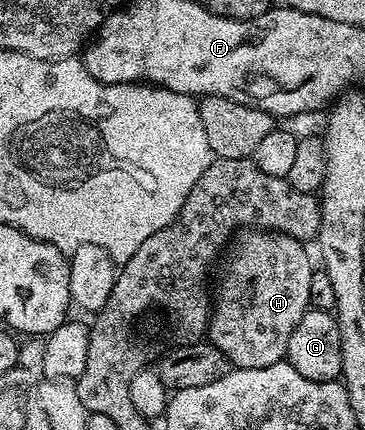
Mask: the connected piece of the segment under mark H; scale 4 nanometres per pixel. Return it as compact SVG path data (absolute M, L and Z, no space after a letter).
M256 227L242 232L232 242L228 250L229 258L228 253L224 258L226 261L225 270L221 273L221 286L217 289L217 297L215 293L211 316L207 322L208 340L226 356L230 366L254 369L271 367L286 360L285 352L291 339L291 331L299 327L299 319L303 319L303 315L311 308L311 275L315 271L315 265L309 262L309 253L305 249L308 248L291 235Z

